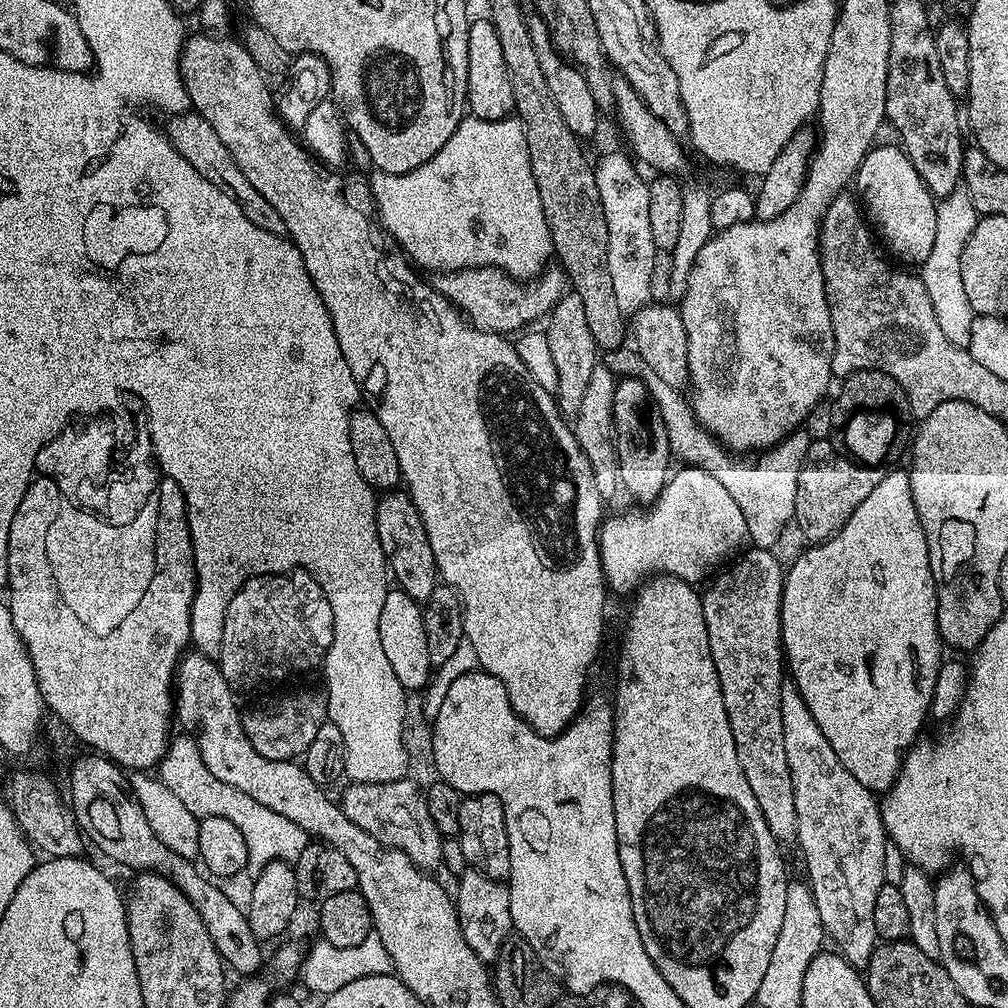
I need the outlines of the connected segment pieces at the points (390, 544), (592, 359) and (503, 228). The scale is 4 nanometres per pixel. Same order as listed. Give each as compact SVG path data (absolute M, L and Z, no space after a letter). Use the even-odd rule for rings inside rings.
M388 490L377 499L376 525L395 587L401 588L415 600L428 600L438 583L436 559L426 538L426 526L422 526L422 518L407 491Z
M567 291L551 310L547 317L546 335L548 337L551 357L558 374L558 403L560 411L565 417L577 415L586 391L592 370L598 365L598 349L590 335L590 326L586 323L586 314L583 313L582 298L574 291Z
M471 114L465 115L454 130L454 134L450 134L450 138L446 138L442 150L438 150L438 154L434 154L429 160L422 162L422 166L418 166L406 174L373 171L371 175L372 203L376 206L376 214L384 226L384 231L400 245L406 253L407 259L417 265L422 264L426 268L436 268L435 270L455 270L465 266L483 266L486 261L497 260L497 258L508 258L512 261L524 254L542 254L547 258L553 255L550 230L546 226L542 198L538 198L536 179L530 170L530 154L526 150L526 134L522 130L519 119L483 120Z

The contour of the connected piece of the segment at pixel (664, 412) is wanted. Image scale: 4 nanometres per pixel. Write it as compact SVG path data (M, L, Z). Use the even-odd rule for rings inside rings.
M656 380L652 388L656 388L652 398L666 426L673 457L681 465L701 468L716 481L722 482L746 518L749 541L758 548L775 549L775 544L783 538L788 524L790 528L793 523L794 502L798 498L798 476L813 437L807 436L804 430L797 430L781 440L776 447L759 453L755 458L745 458L729 452L696 421L692 407L681 389L669 386L662 380Z

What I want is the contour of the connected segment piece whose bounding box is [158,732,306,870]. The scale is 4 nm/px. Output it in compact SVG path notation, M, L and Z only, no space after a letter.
M186 732L179 734L180 736L175 735L171 739L168 751L160 759L158 778L174 792L175 797L185 803L190 814L194 814L200 820L214 816L229 818L230 822L234 822L234 826L237 826L246 838L248 863L253 869L264 868L271 860L295 861L306 840L303 829L284 818L282 814L262 806L237 787L229 786L214 777L202 762L195 737Z

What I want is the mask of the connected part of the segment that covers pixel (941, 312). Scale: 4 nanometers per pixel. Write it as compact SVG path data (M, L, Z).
M963 190L951 192L948 197L939 201L936 209L936 221L938 230L934 230L934 250L930 250L930 258L919 269L918 275L926 286L926 294L930 294L930 302L934 306L934 318L938 320L938 326L942 334L959 348L967 348L970 342L970 326L974 319L974 313L970 301L966 298L965 287L962 286L962 260L965 252L969 251L970 241L973 239L978 221L978 213L970 194Z

